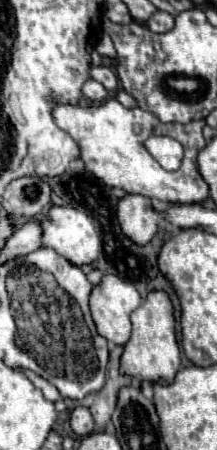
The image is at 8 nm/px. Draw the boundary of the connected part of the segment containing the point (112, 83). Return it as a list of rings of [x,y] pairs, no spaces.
[[[92,66],[90,76],[92,76],[94,80],[98,80],[106,90],[110,90],[110,92],[118,90],[118,78],[116,78],[116,74],[112,72],[112,68],[106,68],[106,66]]]

